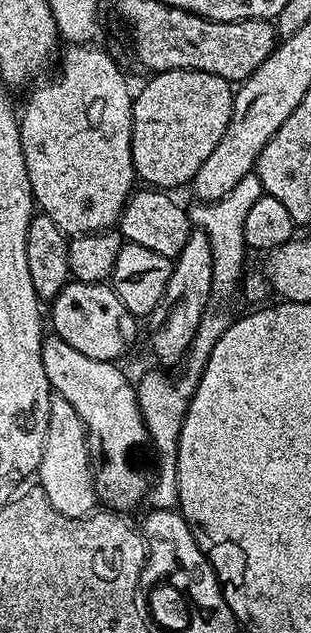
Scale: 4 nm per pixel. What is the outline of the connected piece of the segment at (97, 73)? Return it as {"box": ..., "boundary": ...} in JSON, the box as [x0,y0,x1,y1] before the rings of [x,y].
{"box":[19,43,137,238],"boundary":[[[71,43],[62,50],[63,66],[59,69],[59,74],[52,81],[47,81],[44,85],[36,84],[31,94],[27,97],[27,106],[22,106],[19,117],[19,134],[21,135],[21,147],[25,155],[25,167],[29,175],[31,190],[35,196],[36,206],[57,227],[61,232],[67,234],[68,238],[80,237],[86,233],[101,233],[104,229],[109,229],[119,224],[119,217],[123,214],[123,209],[127,201],[131,198],[133,190],[137,185],[135,168],[133,167],[133,151],[131,150],[131,102],[133,100],[133,89],[127,86],[127,77],[115,66],[115,61],[109,54],[101,49],[94,49],[96,46],[91,43]]]}

